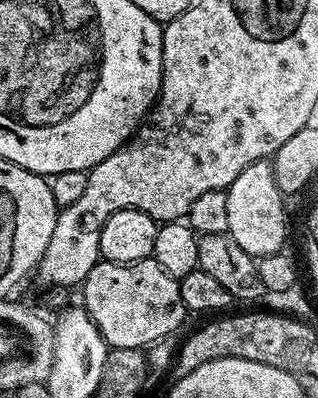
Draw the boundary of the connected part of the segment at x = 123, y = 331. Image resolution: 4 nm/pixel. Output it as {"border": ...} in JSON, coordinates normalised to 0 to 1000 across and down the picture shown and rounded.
{"border":[[[484,651],[381,666],[371,656],[311,656],[258,719],[261,774],[296,802],[327,859],[352,877],[453,877],[475,857],[528,847],[579,807],[585,774],[566,709]]]}

